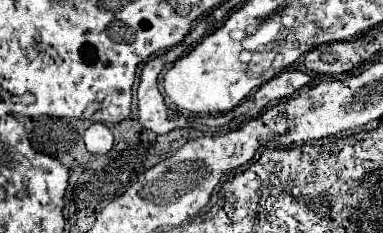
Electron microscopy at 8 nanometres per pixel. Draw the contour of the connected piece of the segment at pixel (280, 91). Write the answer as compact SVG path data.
M298 70L280 72L268 84L264 84L262 88L256 90L256 94L252 98L252 114L258 114L262 108L268 106L268 102L292 96L296 90L300 90L308 82L310 82L310 76L306 72L298 72Z

